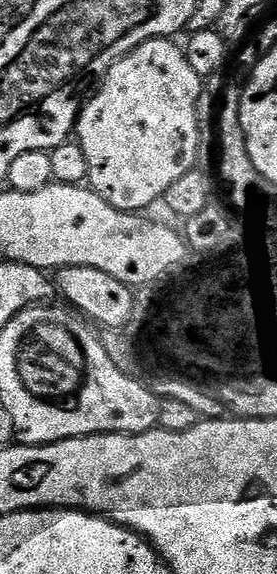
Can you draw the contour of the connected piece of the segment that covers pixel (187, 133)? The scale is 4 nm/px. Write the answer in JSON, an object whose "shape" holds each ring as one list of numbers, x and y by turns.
{"shape":[[172,38,167,39,149,39,143,45,139,45,134,51,127,52,122,59,111,65,111,69,100,80,97,92,93,96,88,96,87,102,82,106,78,117,77,126,75,128,75,141,83,149,83,154,87,156,87,173,89,174,88,186,99,197,103,197,103,201,110,203,115,209,127,211,130,213,148,212,148,207,153,202,164,200,167,189,171,189,171,185,175,185,175,181,179,181,179,177,183,177,183,173,194,170,198,166,197,150,203,143,203,137,197,128,197,102,203,90,203,79,195,73,195,69,191,69,191,61,185,59,185,52,180,46,173,44]]}

